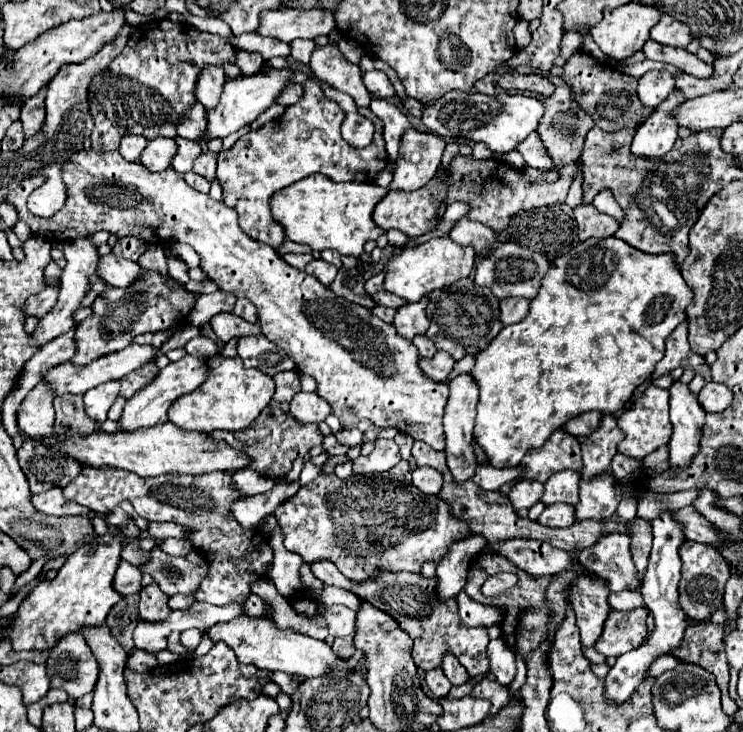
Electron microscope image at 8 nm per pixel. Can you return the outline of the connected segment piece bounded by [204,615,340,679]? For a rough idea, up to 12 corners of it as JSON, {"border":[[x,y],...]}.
{"border":[[266,617],[216,623],[204,637],[240,663],[302,679],[340,661],[324,641]]}

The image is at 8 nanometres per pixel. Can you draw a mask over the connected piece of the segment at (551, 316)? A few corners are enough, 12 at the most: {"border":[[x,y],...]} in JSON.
{"border":[[670,255],[552,261],[476,355],[474,439],[516,467],[616,413],[686,319]]}

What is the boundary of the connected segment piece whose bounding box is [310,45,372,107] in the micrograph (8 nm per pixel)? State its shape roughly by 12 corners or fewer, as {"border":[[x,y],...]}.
{"border":[[336,45],[312,53],[316,79],[348,93],[356,107],[372,97],[362,71]]}

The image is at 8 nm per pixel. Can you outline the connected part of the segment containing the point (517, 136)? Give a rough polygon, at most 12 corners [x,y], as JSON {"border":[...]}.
{"border":[[494,75],[422,113],[444,139],[510,153],[542,119],[542,101],[508,95]]}

